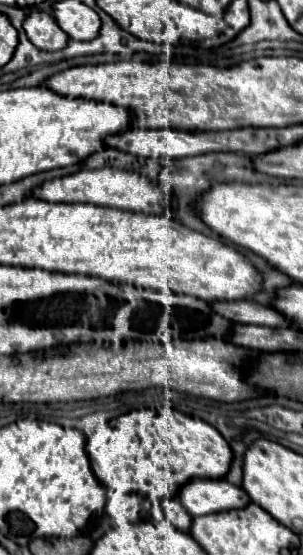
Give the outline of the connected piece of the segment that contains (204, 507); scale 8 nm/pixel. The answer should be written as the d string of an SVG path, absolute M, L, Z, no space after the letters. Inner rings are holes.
M226 478L190 480L182 486L178 498L194 518L232 508L244 508L246 504L250 504L244 488L230 484Z

